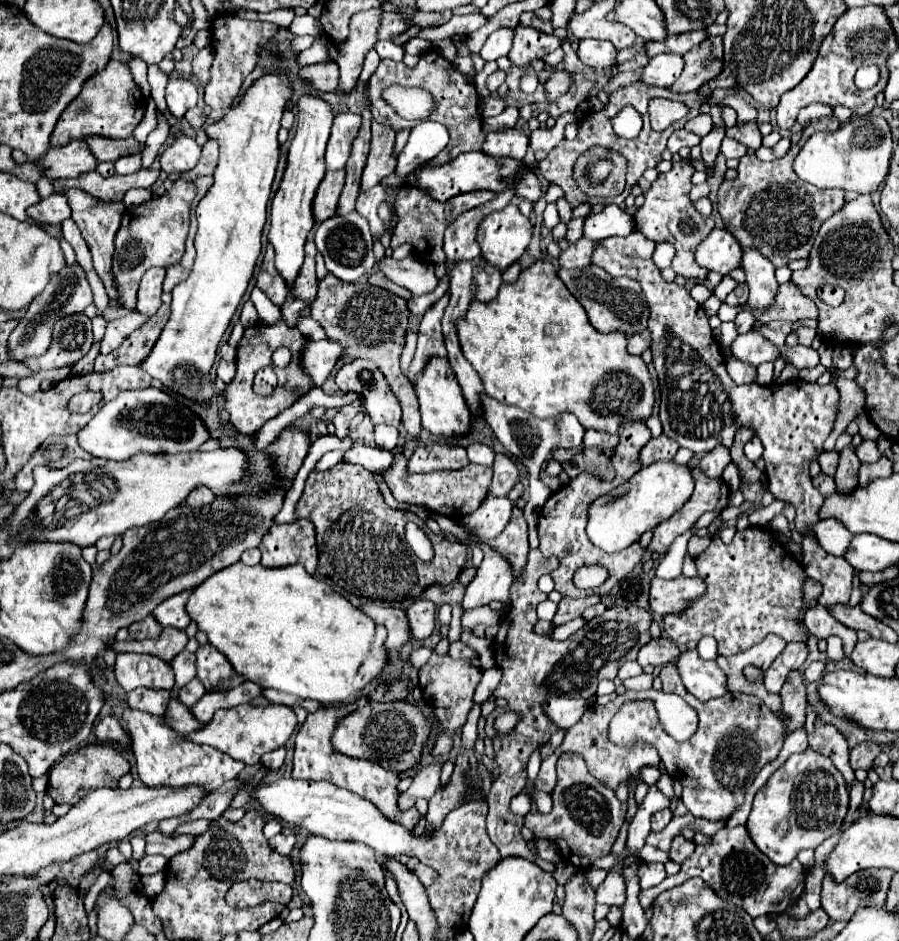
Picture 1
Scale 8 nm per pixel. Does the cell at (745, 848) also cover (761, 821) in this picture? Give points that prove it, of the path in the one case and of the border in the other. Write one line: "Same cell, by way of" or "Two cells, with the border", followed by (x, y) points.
Two cells, with the border (745, 826), (753, 843), (756, 843), (757, 849), (764, 853), (775, 865), (785, 866), (797, 858)

